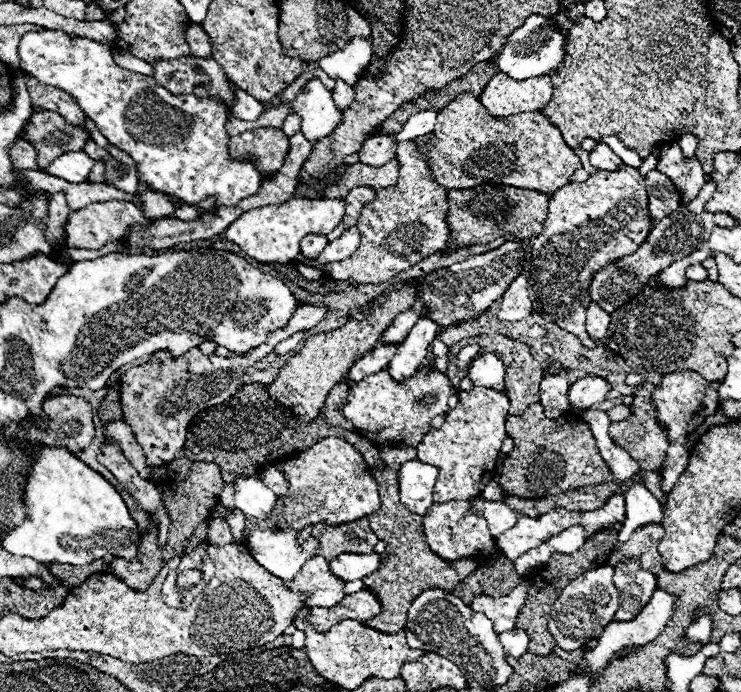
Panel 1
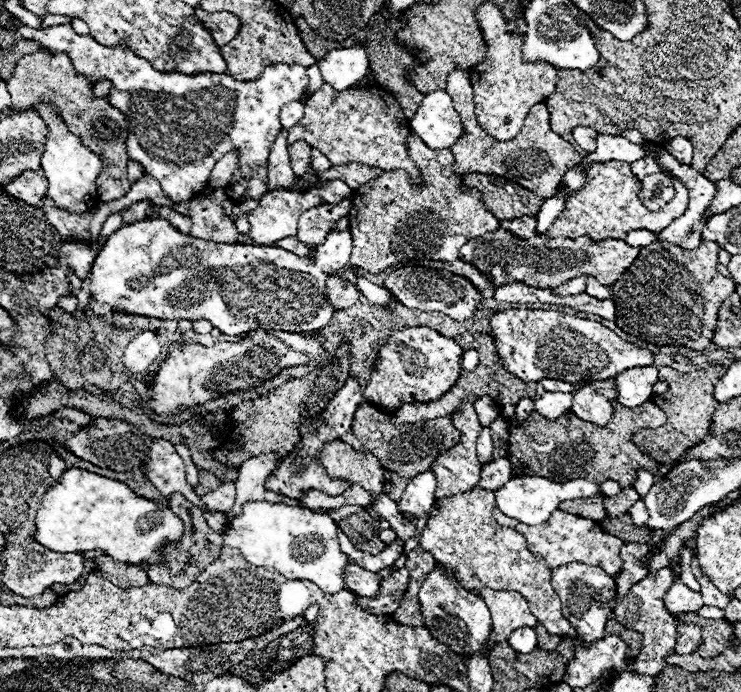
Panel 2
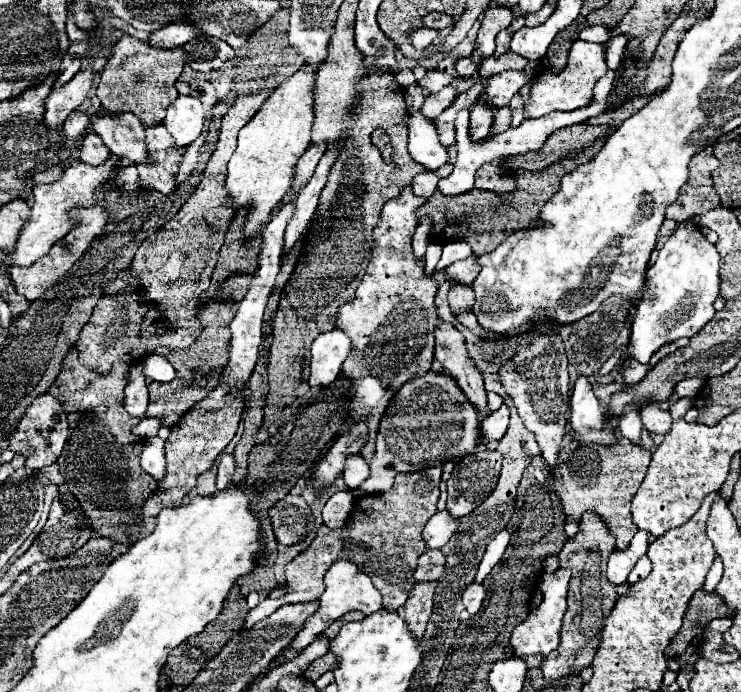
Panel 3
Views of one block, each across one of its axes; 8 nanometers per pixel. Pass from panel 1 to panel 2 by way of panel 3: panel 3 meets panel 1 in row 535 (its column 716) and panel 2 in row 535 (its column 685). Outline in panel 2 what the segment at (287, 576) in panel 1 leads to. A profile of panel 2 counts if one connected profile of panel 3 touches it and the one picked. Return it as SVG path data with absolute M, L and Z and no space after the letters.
M248 502L242 514L226 524L222 536L226 546L238 548L254 566L274 568L288 580L310 580L326 596L346 588L344 568L350 560L340 550L336 524L330 516L312 514L300 506Z

